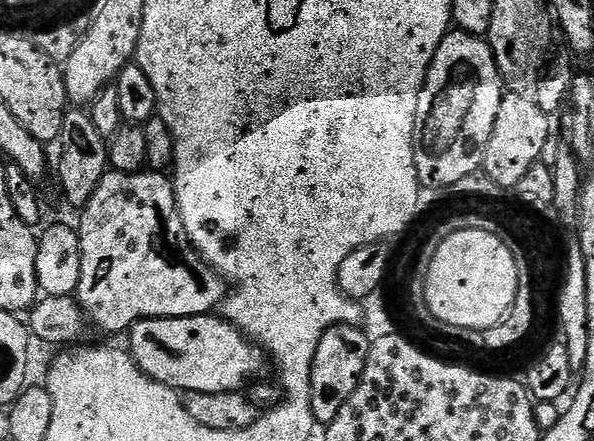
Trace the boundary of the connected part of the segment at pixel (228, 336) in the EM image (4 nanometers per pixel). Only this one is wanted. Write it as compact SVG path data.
M215 312L184 318L142 318L131 327L129 337L129 353L140 370L173 390L242 391L248 380L262 375L259 373L263 370L263 358L265 362L263 347Z

